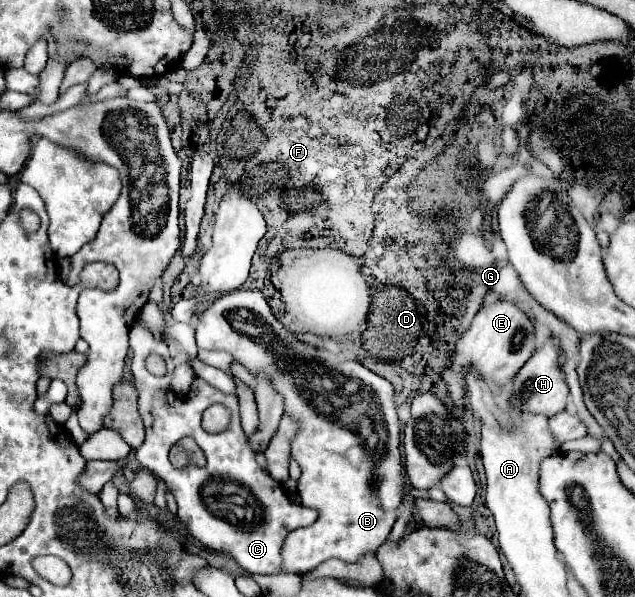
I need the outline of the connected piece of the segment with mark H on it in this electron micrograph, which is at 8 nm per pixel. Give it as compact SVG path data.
M549 338L541 350L537 350L517 372L513 378L513 392L509 398L511 408L519 412L531 412L531 414L543 414L547 418L559 414L565 410L569 388L565 382L565 374L559 366L559 344L555 338Z

